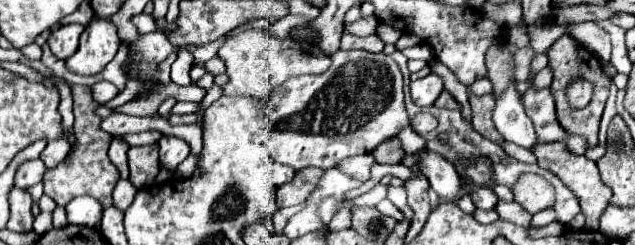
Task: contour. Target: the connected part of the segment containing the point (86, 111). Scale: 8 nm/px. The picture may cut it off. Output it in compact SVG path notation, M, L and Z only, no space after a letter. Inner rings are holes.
M72 86L74 94L74 132L76 132L76 148L66 160L62 160L56 168L48 170L44 174L44 194L50 196L58 206L66 206L76 196L92 196L98 202L104 204L104 208L112 206L112 190L120 178L118 168L108 158L108 146L110 146L110 134L106 134L100 128L102 118L96 116L98 104L92 100L90 88L86 86Z

